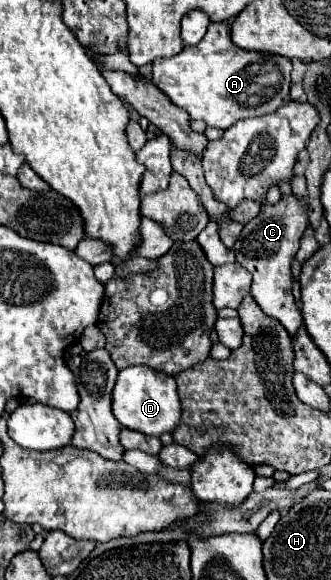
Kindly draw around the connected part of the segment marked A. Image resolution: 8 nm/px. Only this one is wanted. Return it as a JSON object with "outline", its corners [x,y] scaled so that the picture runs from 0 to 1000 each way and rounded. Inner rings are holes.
{"outline":[[[634,40],[622,64],[598,78],[556,81],[514,102],[465,102],[459,140],[520,178],[562,188],[574,205],[610,205],[628,219],[689,222],[725,205],[828,195],[876,157],[882,109],[816,91],[731,88],[695,71],[689,40]]]}

